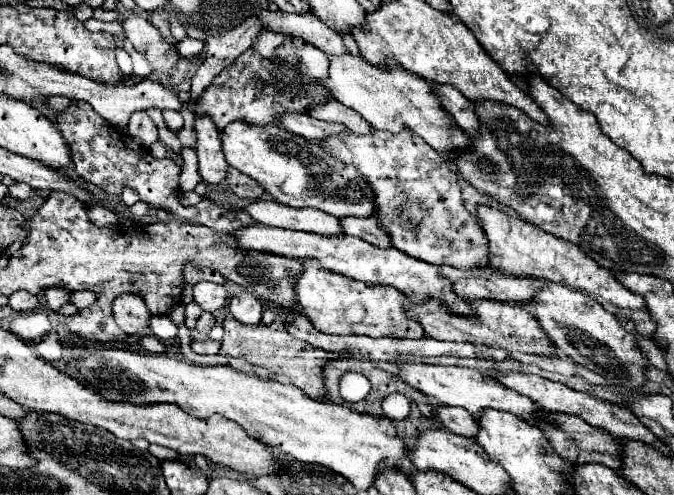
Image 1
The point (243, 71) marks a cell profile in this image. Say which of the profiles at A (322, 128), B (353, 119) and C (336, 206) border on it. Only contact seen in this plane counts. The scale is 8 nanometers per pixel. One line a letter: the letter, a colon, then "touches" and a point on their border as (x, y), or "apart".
A: touches (289, 111)
B: touches (317, 103)
C: touches (248, 122)

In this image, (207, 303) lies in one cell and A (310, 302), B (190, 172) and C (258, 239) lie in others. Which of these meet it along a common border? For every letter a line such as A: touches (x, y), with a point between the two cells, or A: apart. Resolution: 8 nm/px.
A: apart
B: apart
C: apart

